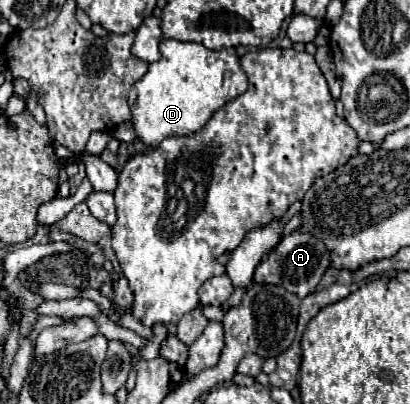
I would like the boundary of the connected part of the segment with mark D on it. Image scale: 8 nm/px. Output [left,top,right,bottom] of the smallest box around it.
[129,40,247,148]

